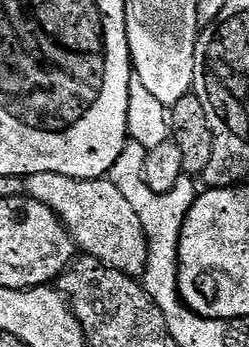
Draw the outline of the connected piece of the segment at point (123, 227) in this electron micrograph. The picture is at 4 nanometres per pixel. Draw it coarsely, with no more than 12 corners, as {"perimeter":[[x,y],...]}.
{"perimeter":[[36,173],[46,205],[86,258],[140,278],[147,239],[108,179]]}

